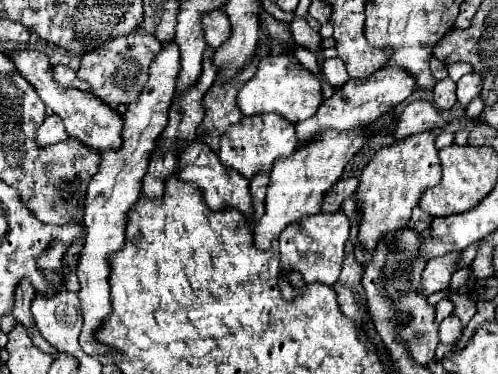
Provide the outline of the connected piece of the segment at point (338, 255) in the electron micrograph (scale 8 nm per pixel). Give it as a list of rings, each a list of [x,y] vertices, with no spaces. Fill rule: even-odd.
[[[342,209],[336,213],[316,213],[316,217],[304,217],[304,221],[294,221],[280,233],[280,255],[282,255],[282,269],[300,271],[306,285],[324,284],[334,285],[340,277],[340,269],[344,263],[344,247],[348,241],[350,225],[348,217]]]

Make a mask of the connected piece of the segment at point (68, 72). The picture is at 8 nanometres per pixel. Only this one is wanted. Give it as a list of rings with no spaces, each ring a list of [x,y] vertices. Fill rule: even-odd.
[[[56,65],[56,67],[54,67],[54,73],[58,73],[56,79],[58,79],[62,85],[68,85],[68,87],[70,87],[70,85],[80,85],[82,91],[90,93],[88,85],[84,85],[84,81],[80,81],[80,79],[76,77],[76,73],[74,73],[70,67],[66,67],[66,65]]]

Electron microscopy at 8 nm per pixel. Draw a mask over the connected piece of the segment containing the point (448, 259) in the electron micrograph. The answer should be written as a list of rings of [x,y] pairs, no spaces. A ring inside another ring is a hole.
[[[446,253],[444,257],[436,257],[436,259],[428,261],[428,265],[424,269],[424,279],[422,279],[424,295],[442,291],[450,285],[452,273],[458,271],[460,257],[462,257],[462,253]]]

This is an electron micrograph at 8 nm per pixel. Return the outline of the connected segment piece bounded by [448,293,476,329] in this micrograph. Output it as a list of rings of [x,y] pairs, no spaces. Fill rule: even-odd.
[[[450,293],[448,299],[456,305],[454,315],[462,321],[462,327],[466,329],[466,325],[470,323],[470,319],[472,319],[474,313],[476,313],[476,303],[472,301],[472,297],[470,297],[468,293],[466,293],[466,295],[454,295],[454,293]]]

